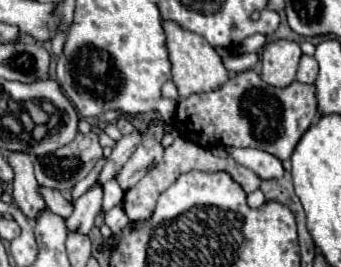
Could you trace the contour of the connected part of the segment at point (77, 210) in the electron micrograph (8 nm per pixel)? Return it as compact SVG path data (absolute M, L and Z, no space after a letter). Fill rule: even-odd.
M92 186L84 196L80 196L74 204L74 212L66 218L66 228L70 232L88 234L94 226L94 218L102 206L102 186Z

